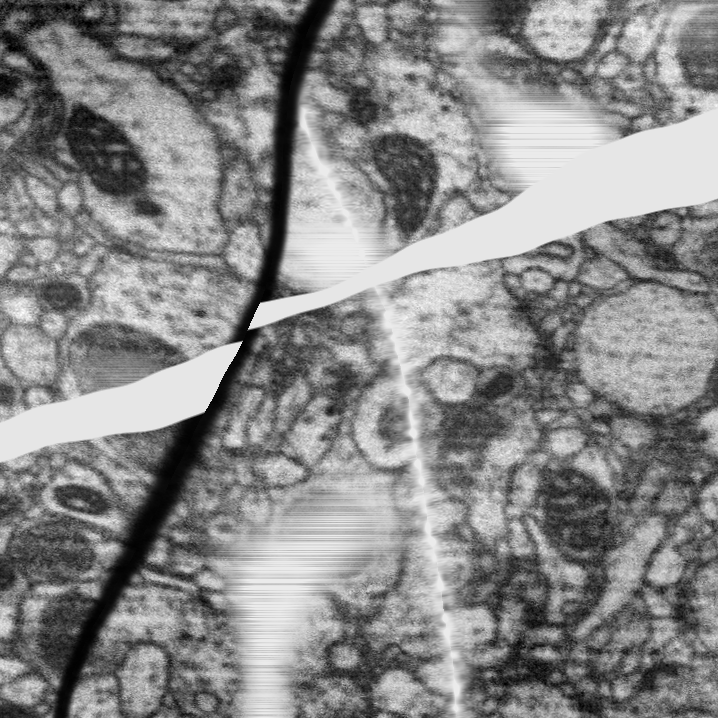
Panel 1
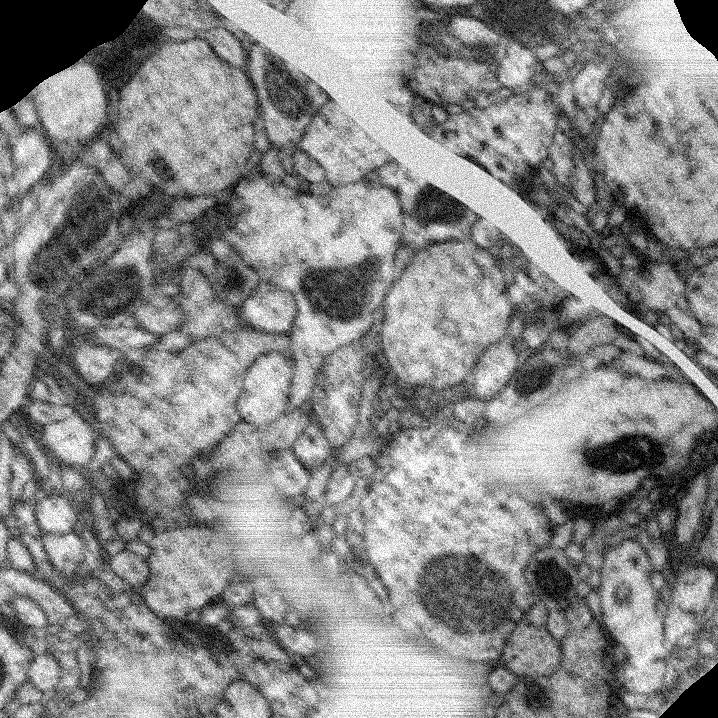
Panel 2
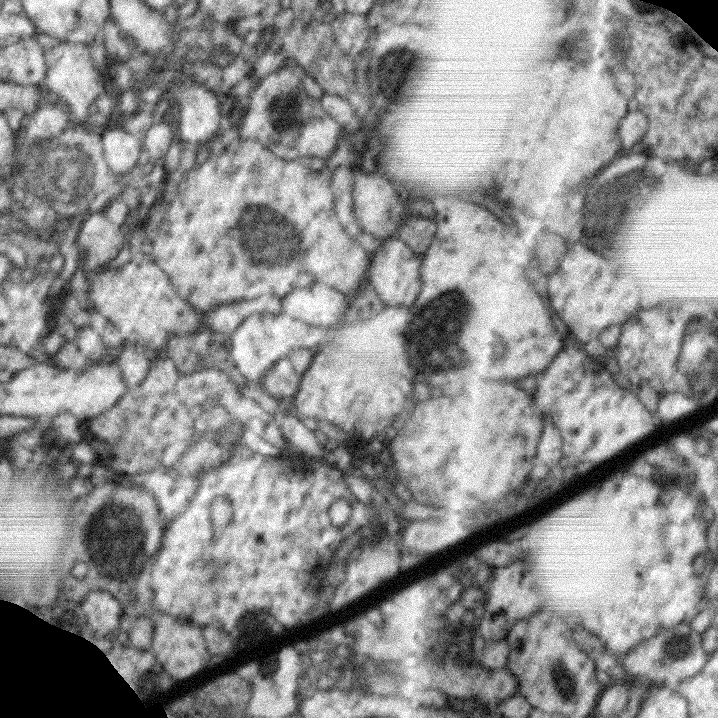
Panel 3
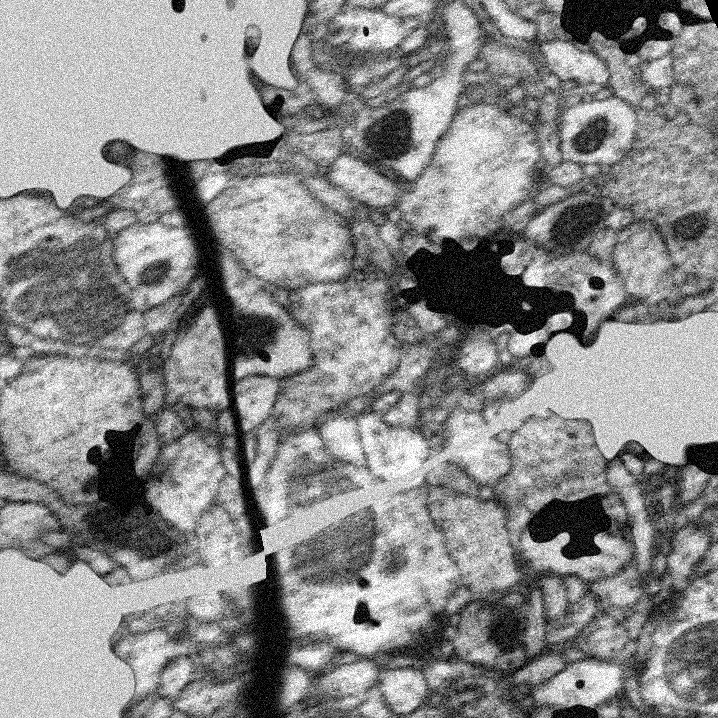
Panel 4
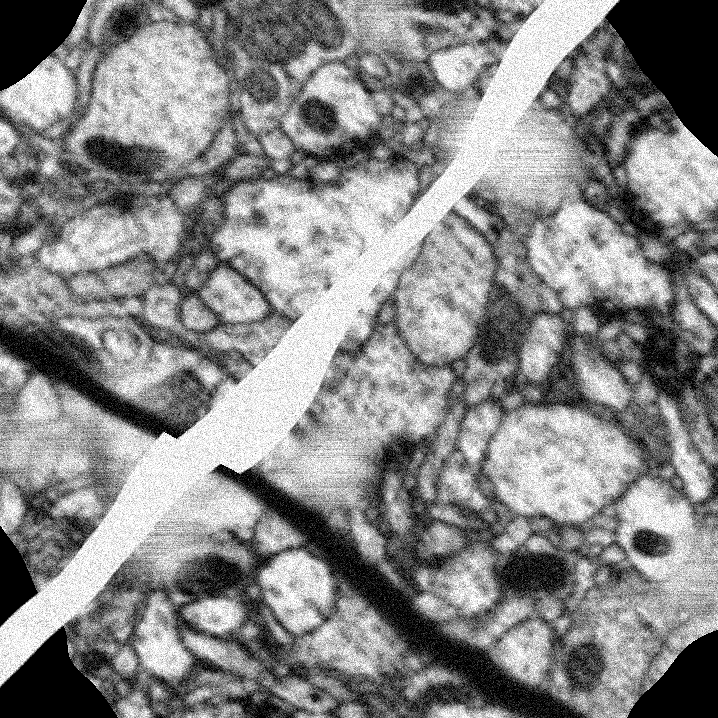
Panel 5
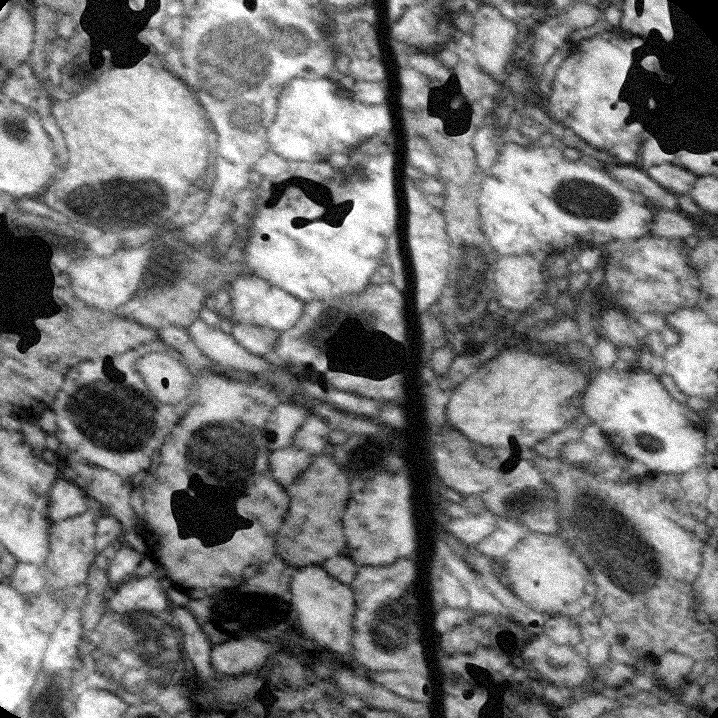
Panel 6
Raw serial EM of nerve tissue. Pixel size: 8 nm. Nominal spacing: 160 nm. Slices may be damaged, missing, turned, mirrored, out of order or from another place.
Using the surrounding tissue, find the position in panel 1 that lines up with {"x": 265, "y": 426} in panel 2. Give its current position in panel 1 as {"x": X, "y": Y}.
{"x": 354, "y": 460}

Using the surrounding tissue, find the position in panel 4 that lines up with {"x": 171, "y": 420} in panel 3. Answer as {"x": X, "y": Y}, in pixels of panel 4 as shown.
{"x": 523, "y": 451}

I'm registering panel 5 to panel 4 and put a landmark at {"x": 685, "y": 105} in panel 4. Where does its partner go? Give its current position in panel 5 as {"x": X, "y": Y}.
{"x": 699, "y": 617}

